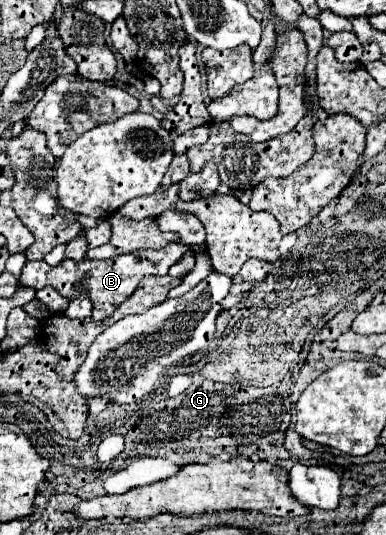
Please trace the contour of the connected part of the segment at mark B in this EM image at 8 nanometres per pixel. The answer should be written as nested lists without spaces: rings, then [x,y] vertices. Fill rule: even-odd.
[[[169,244],[167,248],[161,250],[141,250],[141,252],[131,252],[131,254],[123,254],[123,256],[115,256],[111,260],[83,260],[83,262],[73,262],[73,260],[63,260],[59,266],[51,267],[45,260],[37,260],[37,262],[25,262],[21,276],[19,276],[19,284],[21,286],[29,286],[33,290],[41,290],[46,286],[53,286],[55,290],[59,290],[59,294],[71,298],[75,296],[75,292],[79,292],[79,282],[81,288],[87,288],[87,292],[91,292],[91,300],[93,300],[93,320],[103,320],[107,318],[117,306],[121,306],[137,288],[137,284],[145,278],[145,276],[165,276],[169,272],[169,268],[183,256],[183,252],[189,246],[185,244]]]

